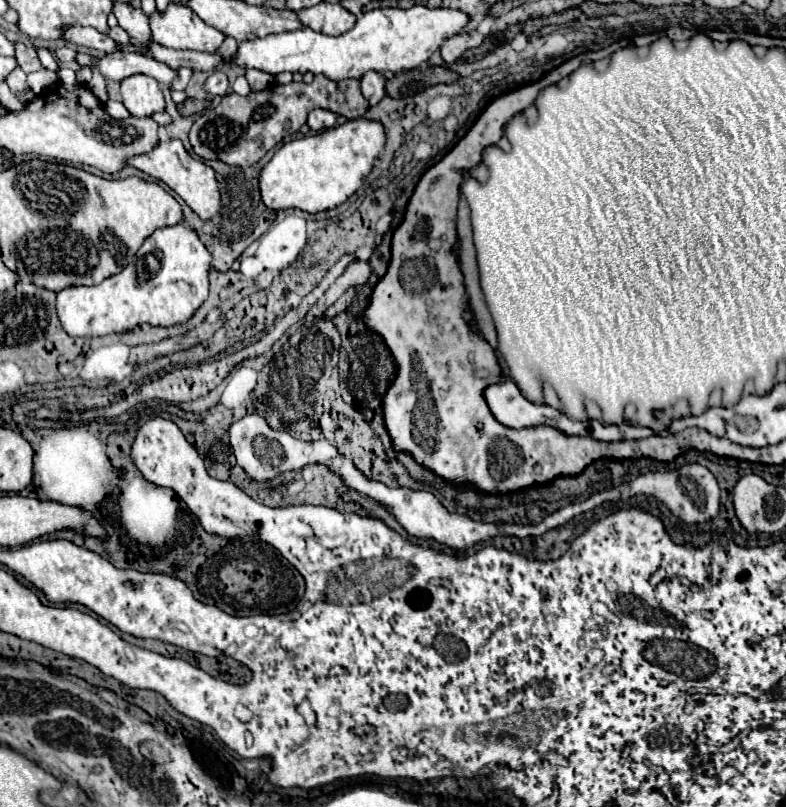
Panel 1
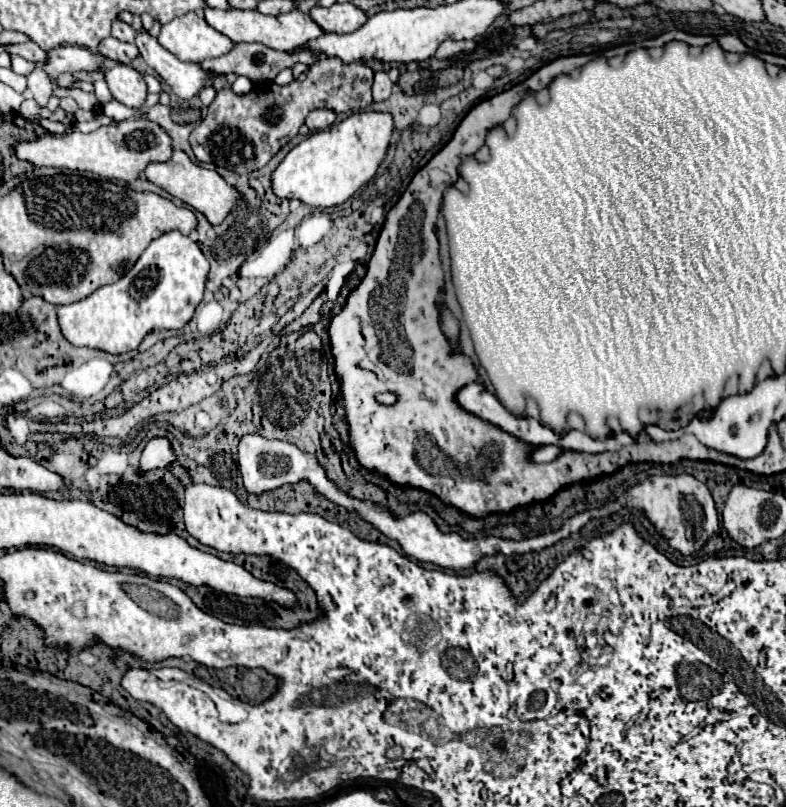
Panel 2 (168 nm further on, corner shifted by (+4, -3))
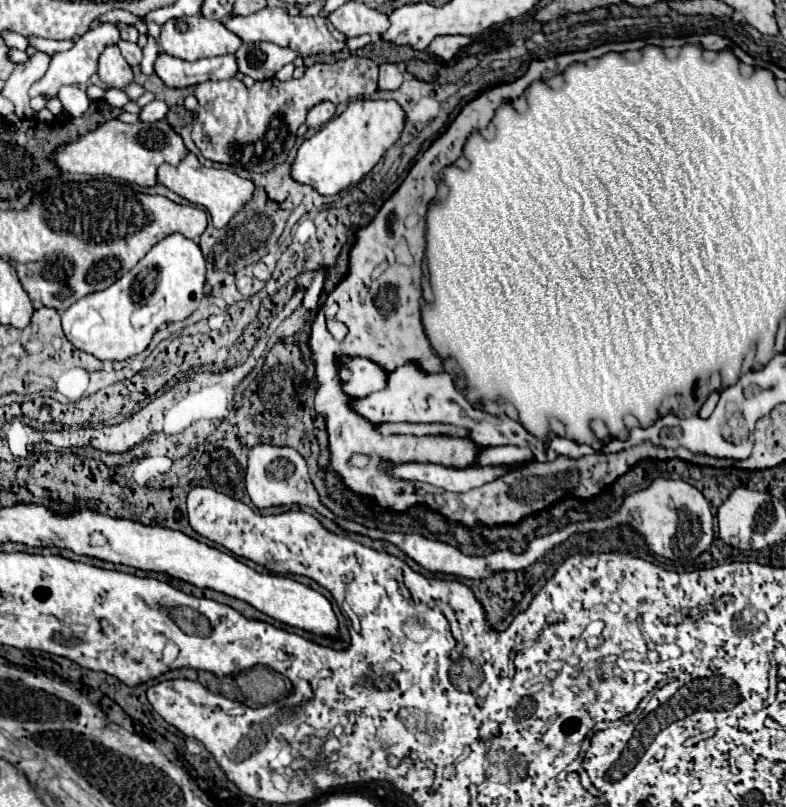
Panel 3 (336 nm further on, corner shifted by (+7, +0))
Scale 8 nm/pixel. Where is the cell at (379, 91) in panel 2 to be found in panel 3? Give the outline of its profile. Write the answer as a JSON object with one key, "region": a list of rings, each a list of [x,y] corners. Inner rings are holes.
{"region":[[[383,63],[379,67],[379,89],[399,89],[403,83],[403,73],[395,63]]]}

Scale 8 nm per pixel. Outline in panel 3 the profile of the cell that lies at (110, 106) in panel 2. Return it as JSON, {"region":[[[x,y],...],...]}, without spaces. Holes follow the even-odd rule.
{"region":[[[151,101],[149,105],[143,107],[139,119],[141,119],[141,121],[149,121],[149,123],[153,123],[153,121],[165,119],[167,111],[169,111],[169,107],[167,107],[165,103],[161,103],[161,101]]]}

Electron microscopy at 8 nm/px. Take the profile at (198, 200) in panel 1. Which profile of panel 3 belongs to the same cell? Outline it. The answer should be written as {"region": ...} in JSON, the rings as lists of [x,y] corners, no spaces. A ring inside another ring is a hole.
{"region":[[[189,153],[177,167],[163,163],[157,171],[157,177],[159,177],[159,183],[163,183],[171,191],[175,191],[177,195],[185,197],[187,201],[191,201],[199,207],[205,207],[211,213],[213,225],[217,229],[225,227],[237,215],[237,211],[241,211],[241,207],[253,197],[253,191],[255,191],[255,183],[251,179],[239,177],[237,173],[227,171],[227,169],[209,169],[209,167],[201,165],[197,155],[193,155],[193,153]]]}

